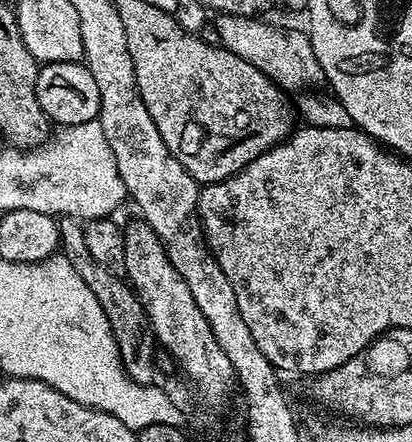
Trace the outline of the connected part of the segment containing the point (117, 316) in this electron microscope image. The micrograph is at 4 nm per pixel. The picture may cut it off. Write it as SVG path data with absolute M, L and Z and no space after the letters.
M65 217L60 220L59 226L63 254L67 257L67 261L71 261L75 273L79 273L79 277L83 277L87 289L91 289L91 293L95 293L95 301L99 301L103 313L107 313L107 321L111 325L118 346L128 347L131 344L143 353L145 359L155 357L152 328L149 326L145 307L134 289L120 274L117 276L117 273L104 267L99 261L95 261L95 257L91 257L91 249L87 249L84 226L78 220Z

